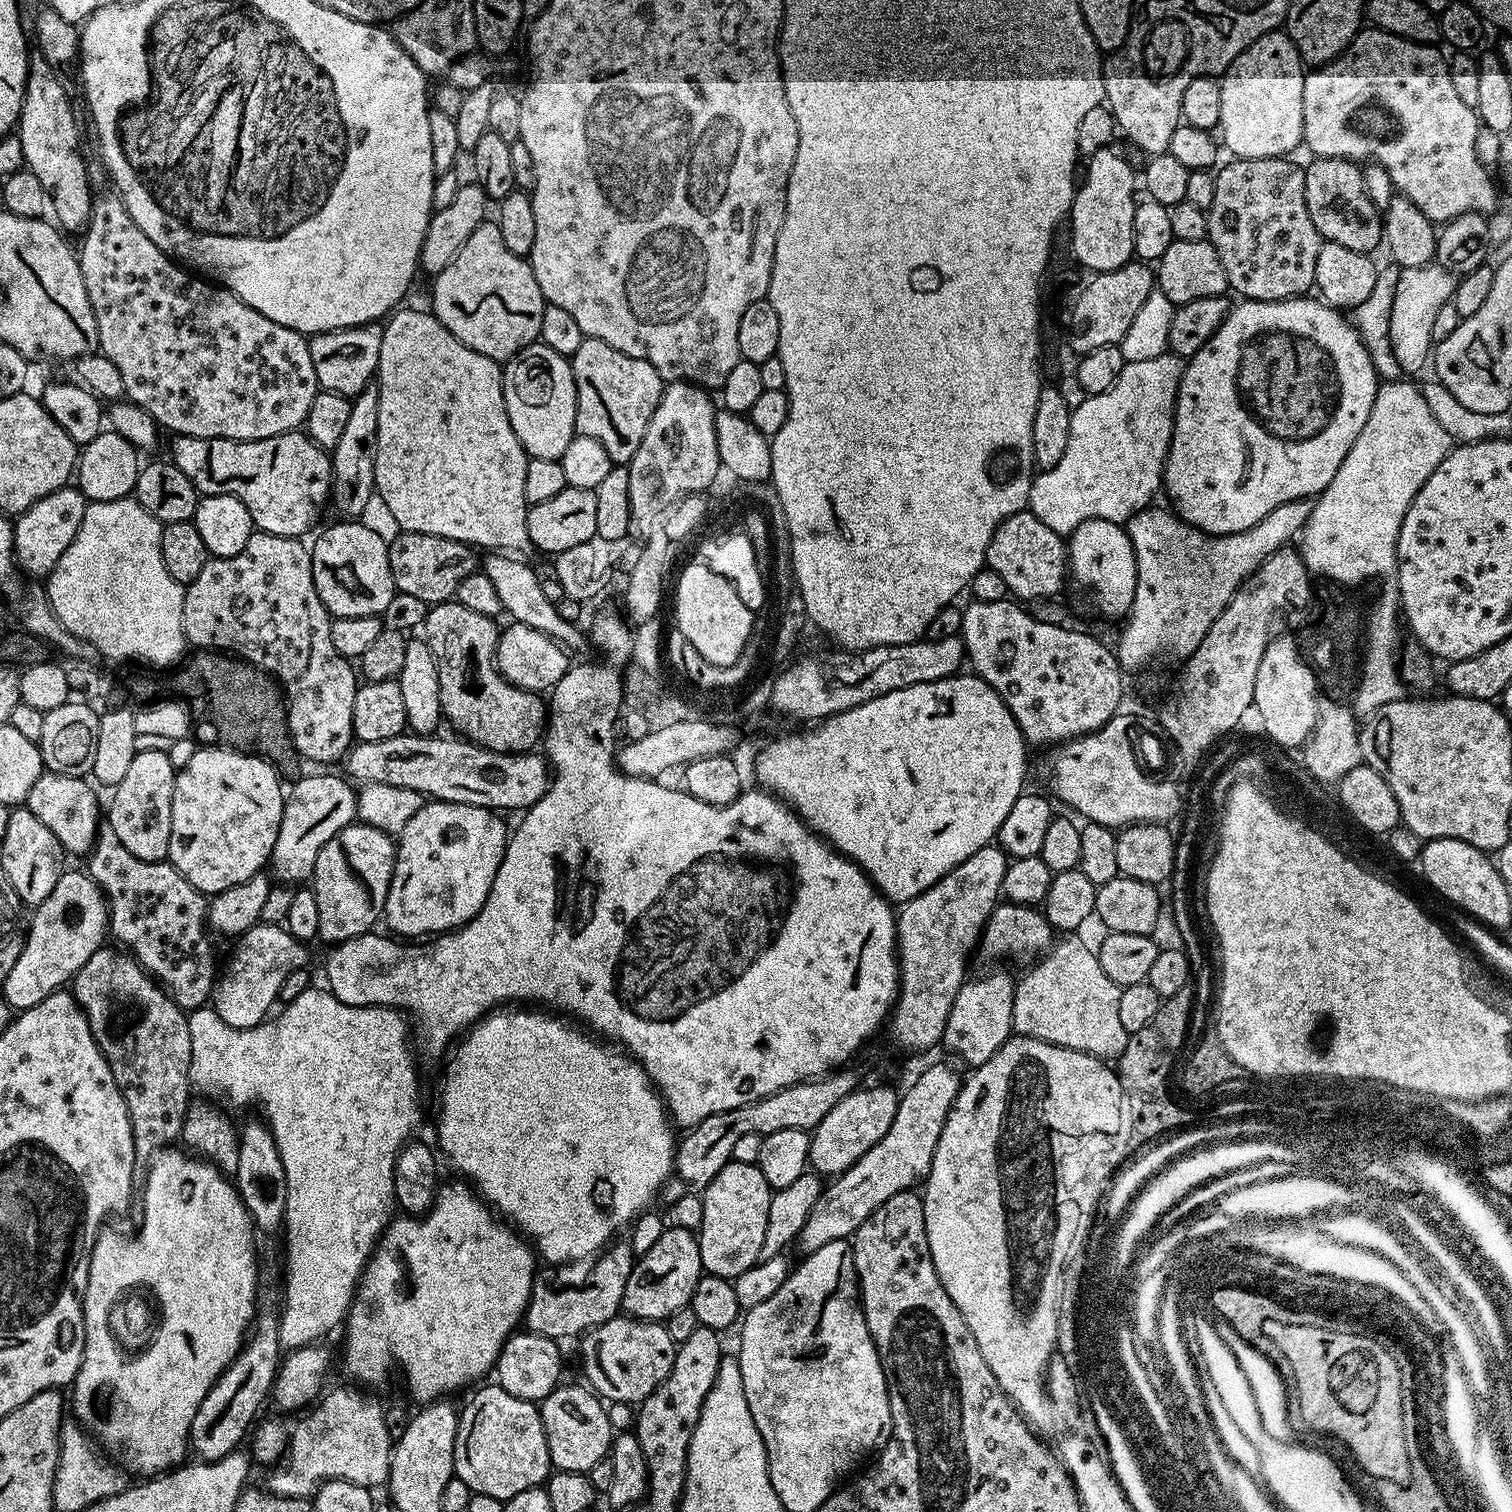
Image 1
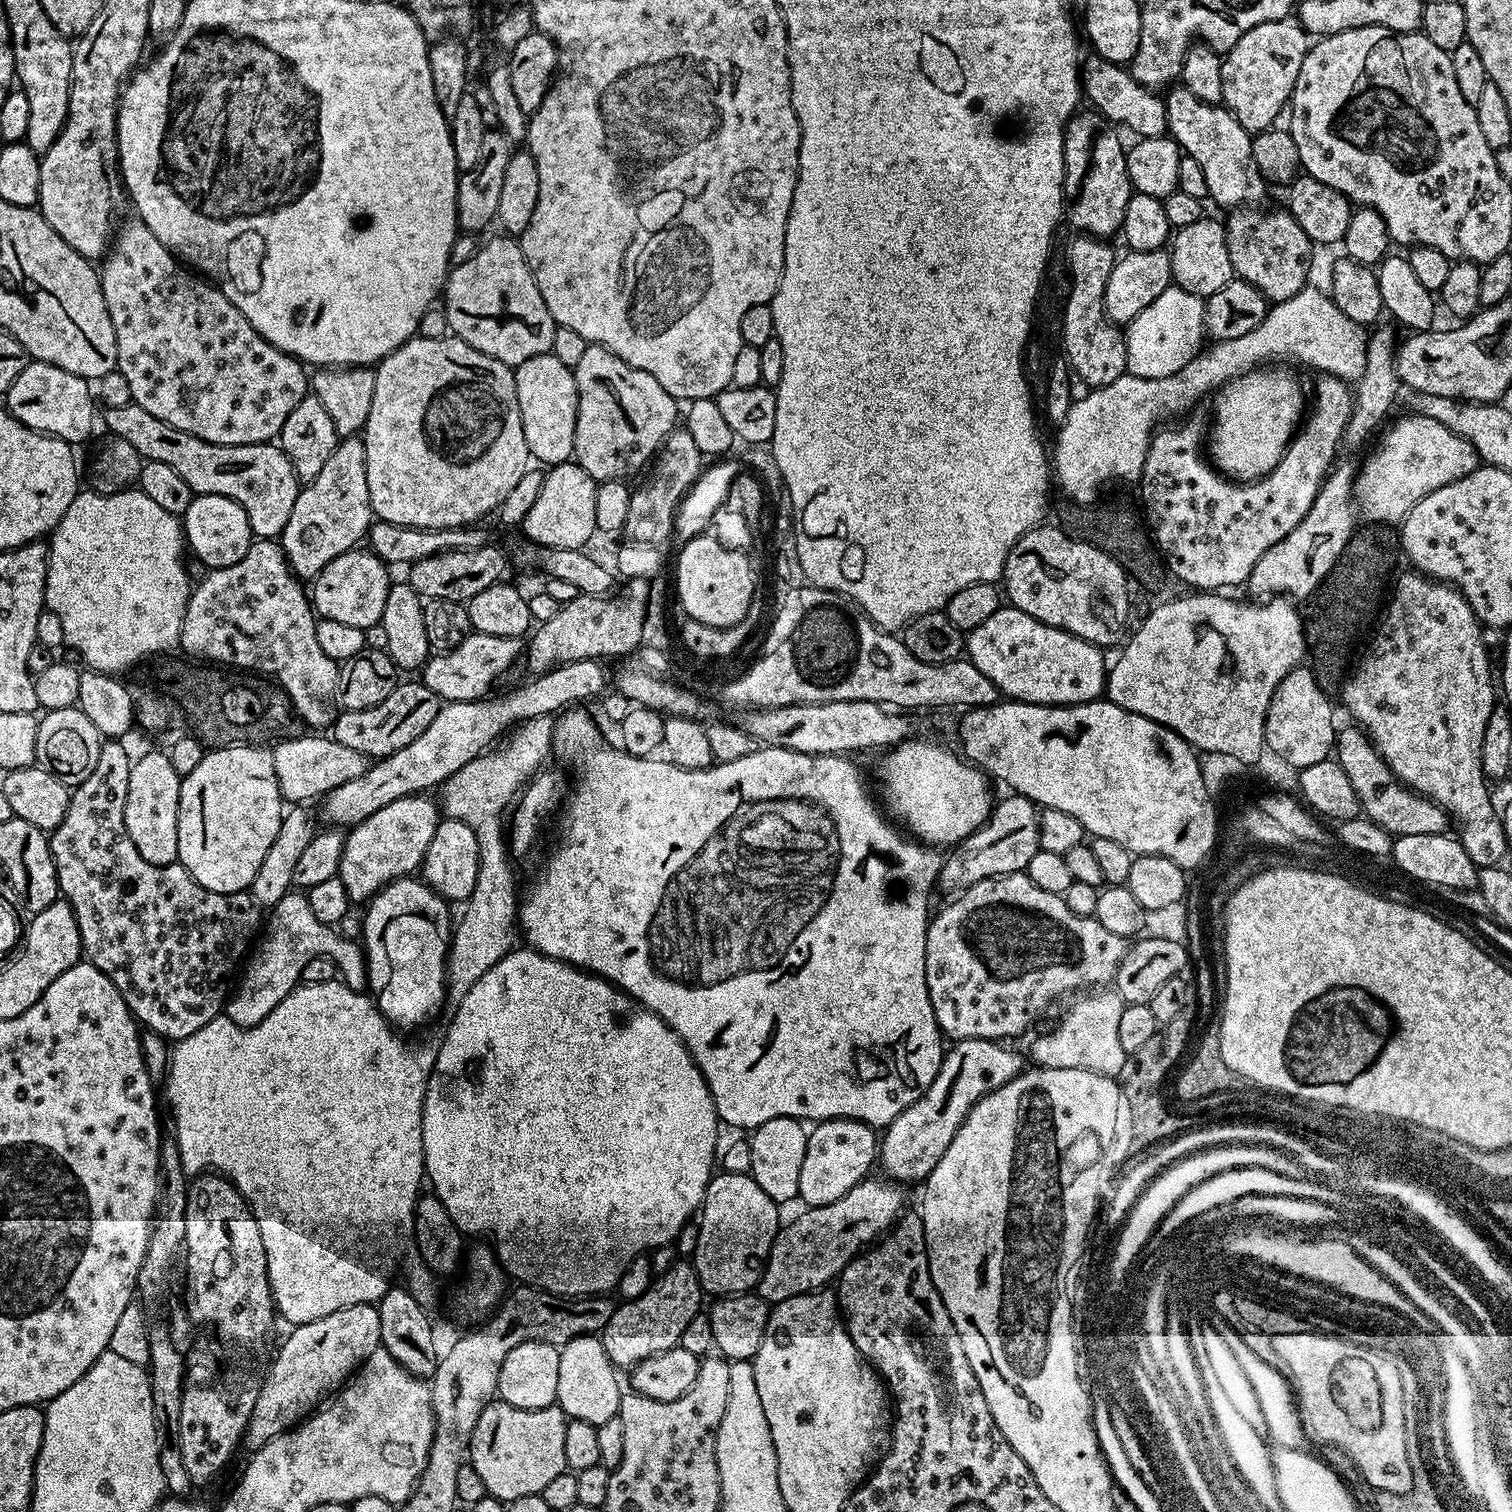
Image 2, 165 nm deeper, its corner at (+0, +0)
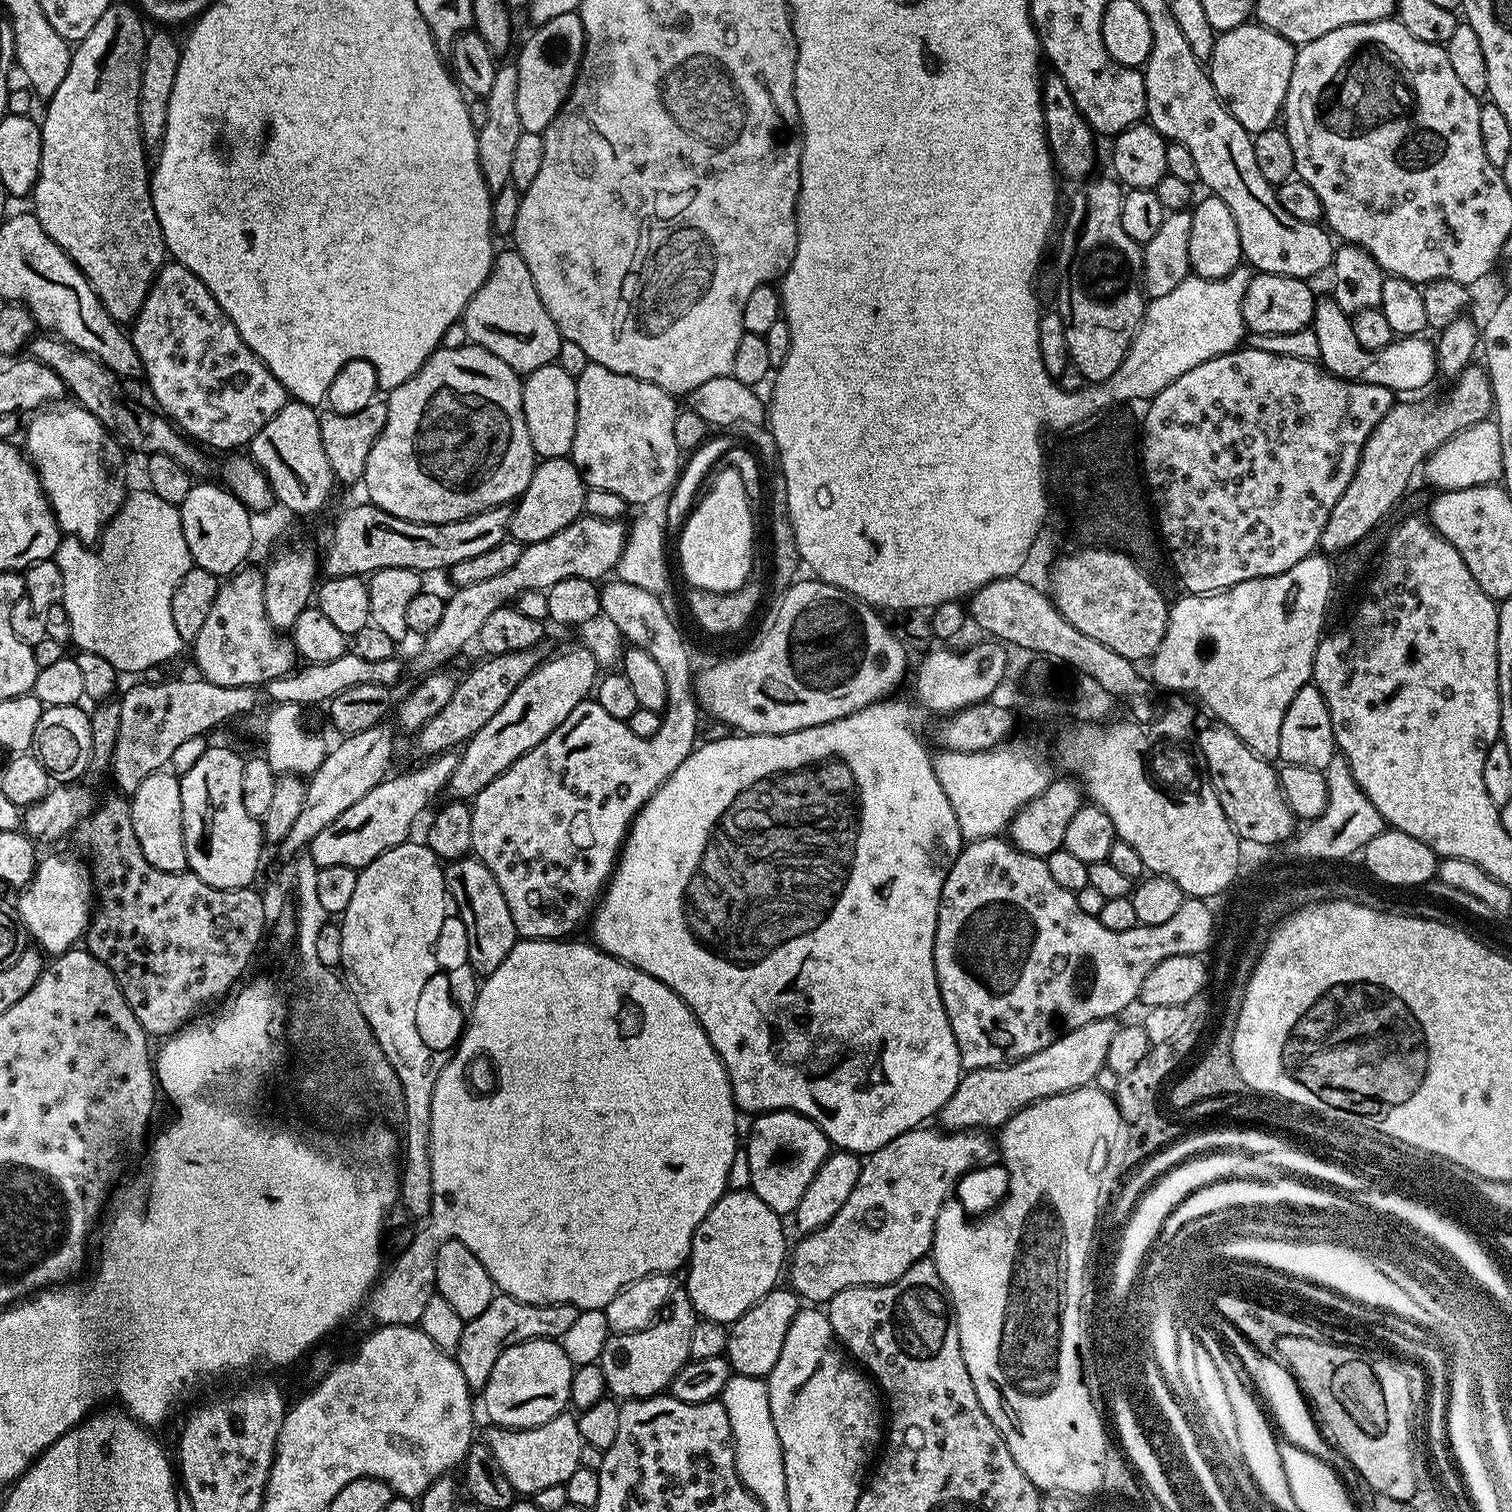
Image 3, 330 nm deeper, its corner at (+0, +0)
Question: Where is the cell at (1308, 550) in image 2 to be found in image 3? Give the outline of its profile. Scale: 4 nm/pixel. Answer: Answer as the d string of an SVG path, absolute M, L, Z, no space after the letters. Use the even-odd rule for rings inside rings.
M1479 363L1469 364L1453 384L1456 385L1437 404L1396 402L1382 422L1378 422L1362 450L1358 470L1354 470L1350 486L1346 486L1342 498L1338 498L1338 506L1334 506L1322 530L1319 547L1325 553L1343 553L1365 539L1371 533L1368 531L1400 503L1400 497L1409 491L1411 484L1408 483L1412 475L1415 472L1417 475L1430 453L1438 450L1438 446L1446 443L1456 432L1466 430L1493 415L1492 383L1487 371Z

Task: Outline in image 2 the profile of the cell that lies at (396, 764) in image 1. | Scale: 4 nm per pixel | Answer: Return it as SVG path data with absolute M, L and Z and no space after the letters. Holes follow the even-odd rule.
M305 734L292 740L279 741L271 753L280 795L296 806L308 802L304 800L319 801L330 790L342 786L342 782L354 782L354 778L362 778L370 763L369 757L358 754L358 750L349 750L347 746L342 746L342 742L324 734Z

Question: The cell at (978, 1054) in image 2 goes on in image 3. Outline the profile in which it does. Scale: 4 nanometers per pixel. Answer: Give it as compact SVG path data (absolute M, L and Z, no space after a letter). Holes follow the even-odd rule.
M1111 1019L1095 1020L1065 1032L1050 1042L1050 1046L1038 1050L1038 1054L1013 1060L1011 1064L1000 1064L997 1068L964 1072L958 1090L950 1094L950 1102L946 1102L938 1113L939 1127L944 1130L996 1130L1035 1100L1089 1087L1096 1075L1106 1068L1106 1050L1110 1050L1113 1031Z

